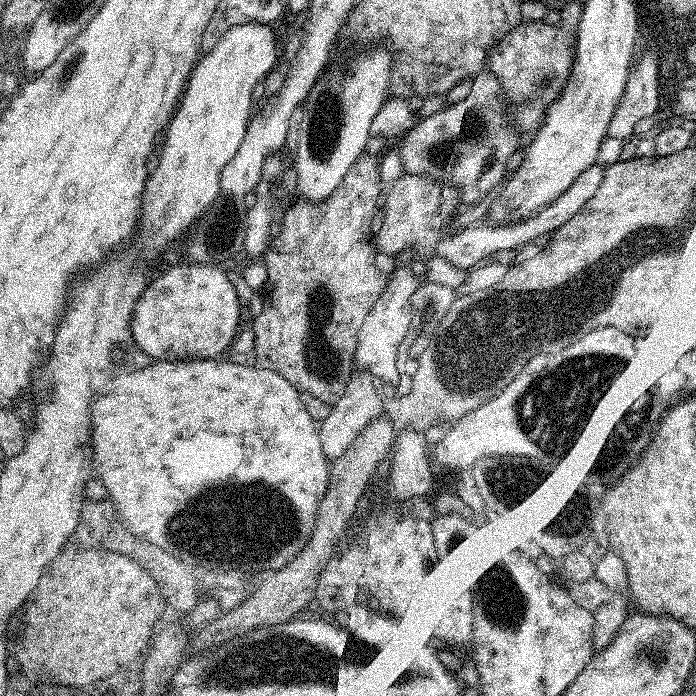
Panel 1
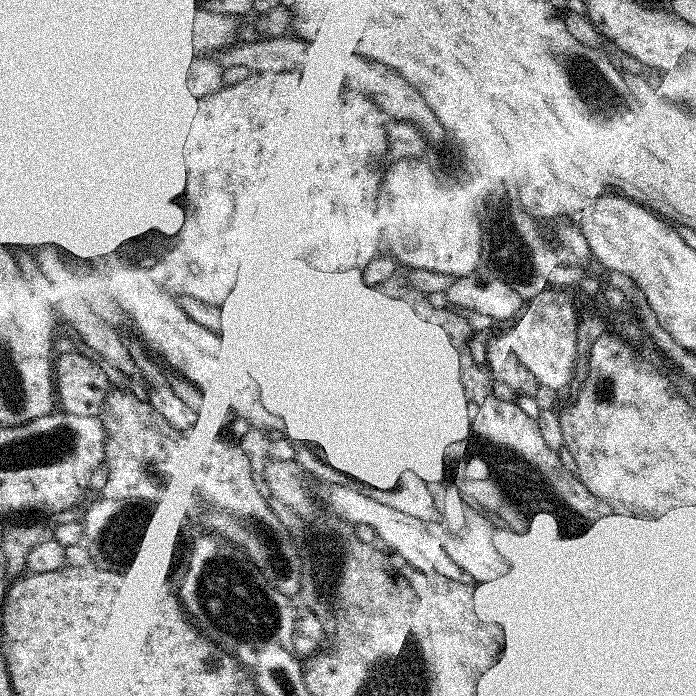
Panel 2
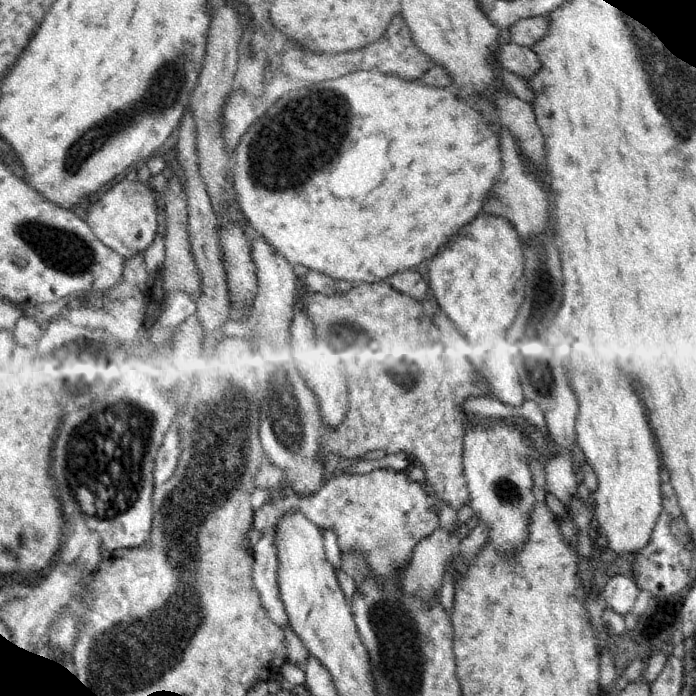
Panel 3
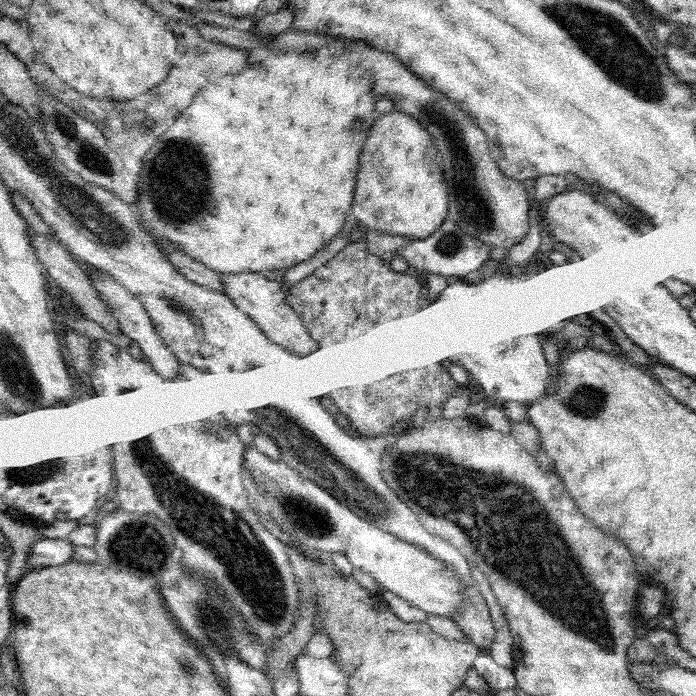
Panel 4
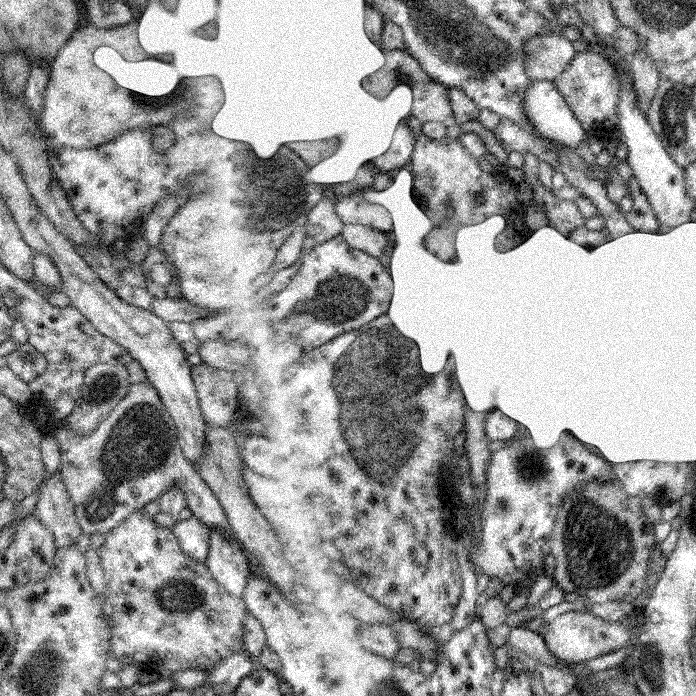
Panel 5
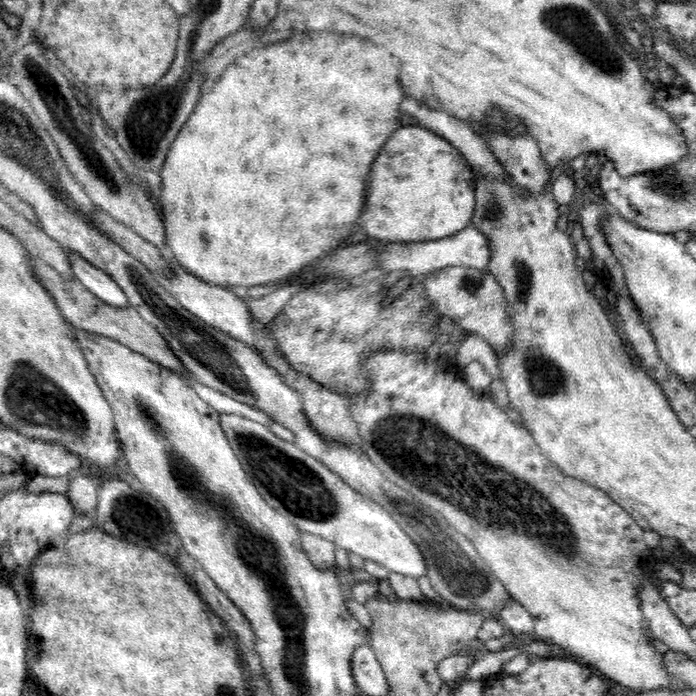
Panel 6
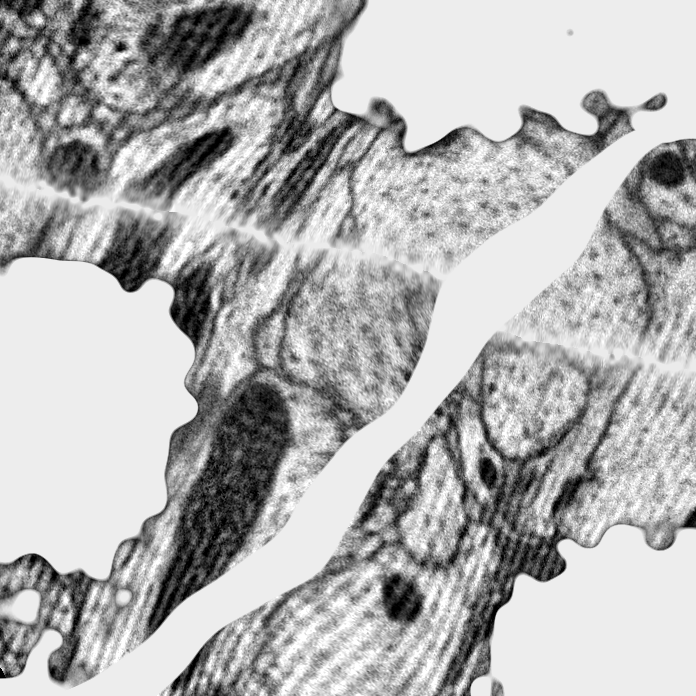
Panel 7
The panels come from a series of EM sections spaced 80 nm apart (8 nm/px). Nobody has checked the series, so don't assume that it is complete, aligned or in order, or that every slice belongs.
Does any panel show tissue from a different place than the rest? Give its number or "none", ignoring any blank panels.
5

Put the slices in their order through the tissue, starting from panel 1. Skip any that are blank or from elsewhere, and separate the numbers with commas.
1, 3, 2, 4, 7, 6

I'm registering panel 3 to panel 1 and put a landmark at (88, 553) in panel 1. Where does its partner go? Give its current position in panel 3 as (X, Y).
(376, 35)

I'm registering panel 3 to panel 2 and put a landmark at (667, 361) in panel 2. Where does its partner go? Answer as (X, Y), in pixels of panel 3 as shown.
(590, 552)

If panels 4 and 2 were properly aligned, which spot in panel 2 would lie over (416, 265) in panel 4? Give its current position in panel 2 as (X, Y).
(447, 302)

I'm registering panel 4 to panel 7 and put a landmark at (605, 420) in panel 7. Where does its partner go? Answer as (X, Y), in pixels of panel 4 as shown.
(429, 91)

